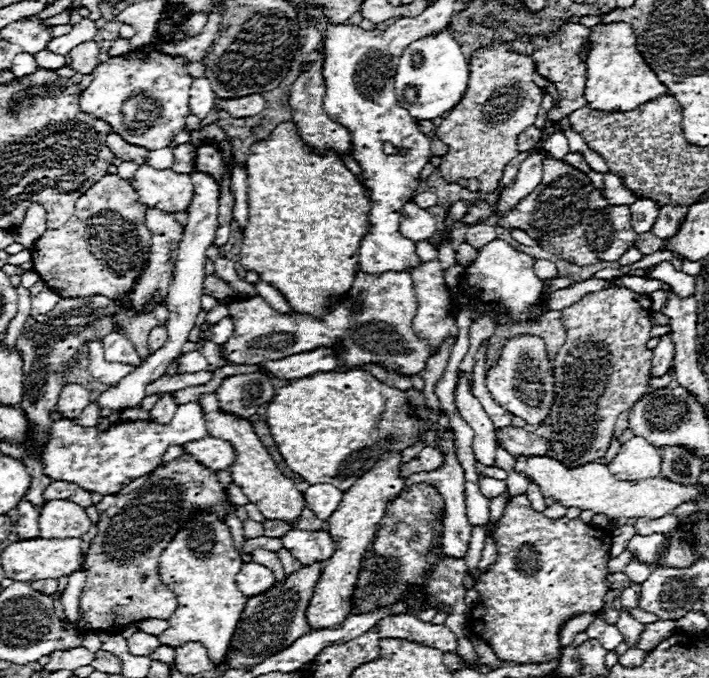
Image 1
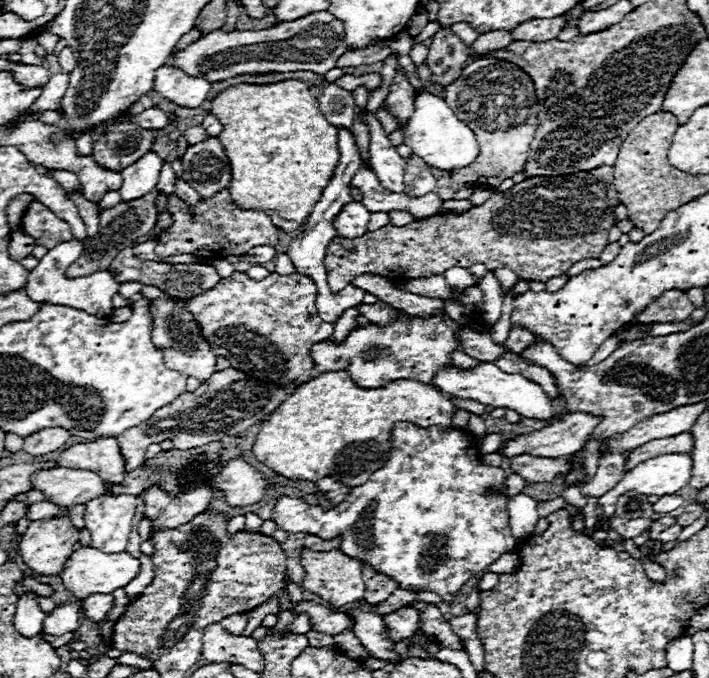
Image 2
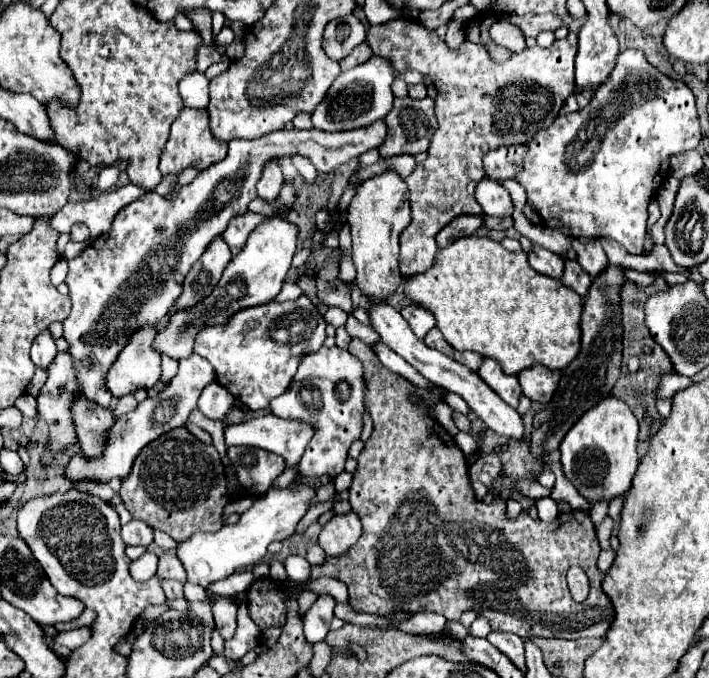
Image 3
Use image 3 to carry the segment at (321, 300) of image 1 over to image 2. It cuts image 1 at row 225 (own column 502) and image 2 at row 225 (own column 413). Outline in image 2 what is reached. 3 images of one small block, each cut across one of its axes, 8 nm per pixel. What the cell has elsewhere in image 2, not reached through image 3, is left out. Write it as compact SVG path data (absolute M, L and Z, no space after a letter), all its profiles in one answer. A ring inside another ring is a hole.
M282 80L274 84L236 84L216 94L212 100L212 114L224 126L218 138L232 164L232 200L242 208L264 210L272 222L286 232L298 230L310 216L314 204L320 200L340 158L336 146L338 130L322 116L318 98L310 94L310 86L302 80Z

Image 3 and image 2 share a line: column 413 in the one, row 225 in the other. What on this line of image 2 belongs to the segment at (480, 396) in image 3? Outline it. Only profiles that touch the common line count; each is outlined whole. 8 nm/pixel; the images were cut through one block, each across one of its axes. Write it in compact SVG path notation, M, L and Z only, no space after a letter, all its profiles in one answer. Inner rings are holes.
M350 202L346 208L342 208L342 214L338 212L338 218L334 218L334 230L336 236L342 238L358 238L366 234L366 224L370 220L370 212L360 202Z

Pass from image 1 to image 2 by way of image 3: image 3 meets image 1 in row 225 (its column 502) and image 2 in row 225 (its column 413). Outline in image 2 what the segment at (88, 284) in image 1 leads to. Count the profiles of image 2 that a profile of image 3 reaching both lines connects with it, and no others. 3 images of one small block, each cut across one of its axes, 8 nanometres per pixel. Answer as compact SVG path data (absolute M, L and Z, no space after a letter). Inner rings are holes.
M228 188L218 192L210 200L200 200L194 208L194 218L188 210L188 204L182 202L176 194L168 196L168 210L174 216L174 224L158 236L156 254L158 256L176 256L176 254L194 254L204 258L226 258L226 256L244 256L254 246L276 246L276 226L272 224L270 216L262 210L244 210L240 208ZM36 200L24 212L20 232L34 238L38 246L44 246L48 250L70 240L70 226L64 220L56 218L50 208L46 208Z

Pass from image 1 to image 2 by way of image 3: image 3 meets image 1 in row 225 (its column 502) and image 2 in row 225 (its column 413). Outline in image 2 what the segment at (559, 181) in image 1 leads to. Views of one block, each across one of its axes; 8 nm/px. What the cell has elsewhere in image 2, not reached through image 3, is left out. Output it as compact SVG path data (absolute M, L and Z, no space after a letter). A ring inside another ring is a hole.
M602 166L602 168L594 168L594 170L588 170L588 172L578 172L578 174L568 174L568 176L548 176L548 178L542 178L542 176L536 176L536 178L528 178L520 184L514 184L508 192L502 192L502 194L492 194L484 204L480 206L474 206L472 210L464 212L464 214L450 214L450 212L442 212L442 214L436 214L436 216L430 216L430 218L424 218L424 220L414 220L406 226L382 226L374 232L366 232L366 236L360 236L360 238L340 238L336 236L330 244L328 244L328 252L326 252L326 272L328 272L328 284L334 292L346 288L356 276L360 274L378 274L378 276L384 276L388 280L416 280L416 278L424 278L424 276L434 276L434 274L444 274L446 268L452 268L452 266L460 266L460 268L470 268L472 264L486 264L488 270L494 270L494 268L512 268L520 278L526 278L526 280L540 280L540 282L548 282L550 278L556 278L560 276L562 272L566 272L574 262L578 260L584 260L584 258L598 258L598 254L604 250L604 246L608 244L608 230L616 224L616 218L614 218L614 208L620 204L618 200L618 192L614 188L614 166Z

